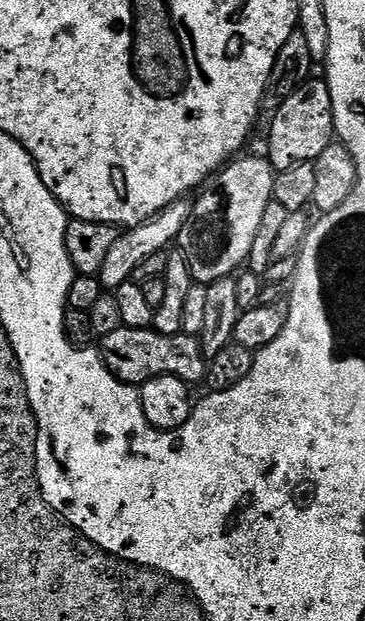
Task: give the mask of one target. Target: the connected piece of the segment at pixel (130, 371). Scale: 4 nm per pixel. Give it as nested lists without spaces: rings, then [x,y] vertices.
[[[121,326],[115,332],[104,335],[100,342],[99,353],[105,366],[116,378],[129,386],[139,388],[147,380],[155,380],[155,376],[172,374],[190,384],[206,381],[207,359],[200,341],[192,334],[182,332],[175,336],[163,336],[152,328],[144,330]]]

